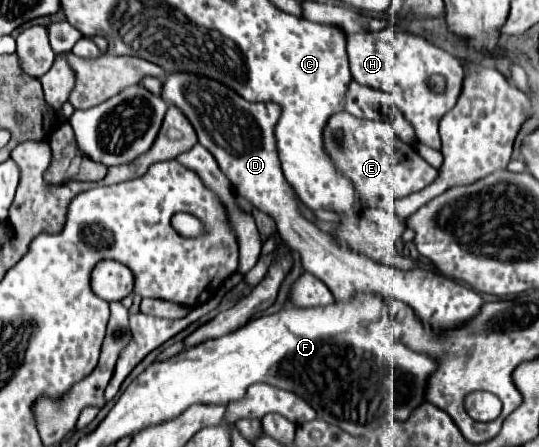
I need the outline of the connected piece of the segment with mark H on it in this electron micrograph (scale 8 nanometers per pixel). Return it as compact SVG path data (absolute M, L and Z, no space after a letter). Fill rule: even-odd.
M386 27L376 33L364 31L348 37L348 59L350 73L356 83L392 93L398 109L414 125L418 141L432 149L440 149L438 123L456 105L462 89L464 71L456 57L418 35L398 33L392 27ZM432 75L442 75L446 79L446 89L442 93L430 89L428 81Z

